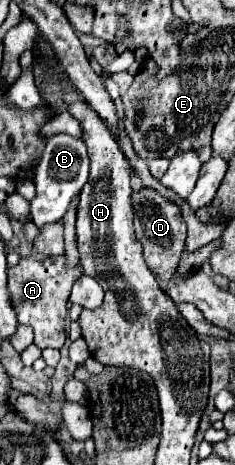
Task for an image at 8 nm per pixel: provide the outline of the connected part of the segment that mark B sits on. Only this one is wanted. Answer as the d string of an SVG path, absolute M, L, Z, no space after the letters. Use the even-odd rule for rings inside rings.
M56 133L48 137L34 177L36 197L30 201L30 221L36 227L42 227L46 223L56 223L64 217L72 197L80 193L80 189L88 179L88 169L90 169L88 165L90 165L90 159L82 139L76 139L66 133Z

